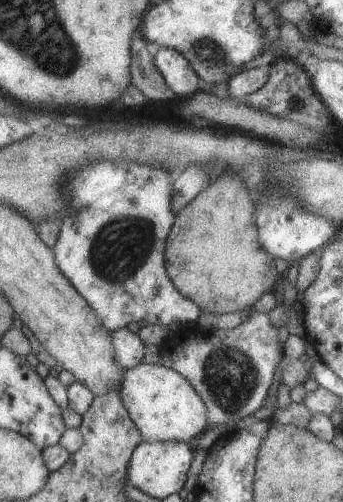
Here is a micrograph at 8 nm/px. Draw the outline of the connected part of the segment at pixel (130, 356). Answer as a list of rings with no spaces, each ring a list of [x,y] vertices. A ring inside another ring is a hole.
[[[123,327],[113,331],[112,345],[115,351],[115,361],[124,369],[133,368],[138,364],[142,364],[144,349],[146,344],[140,339],[137,333]]]

